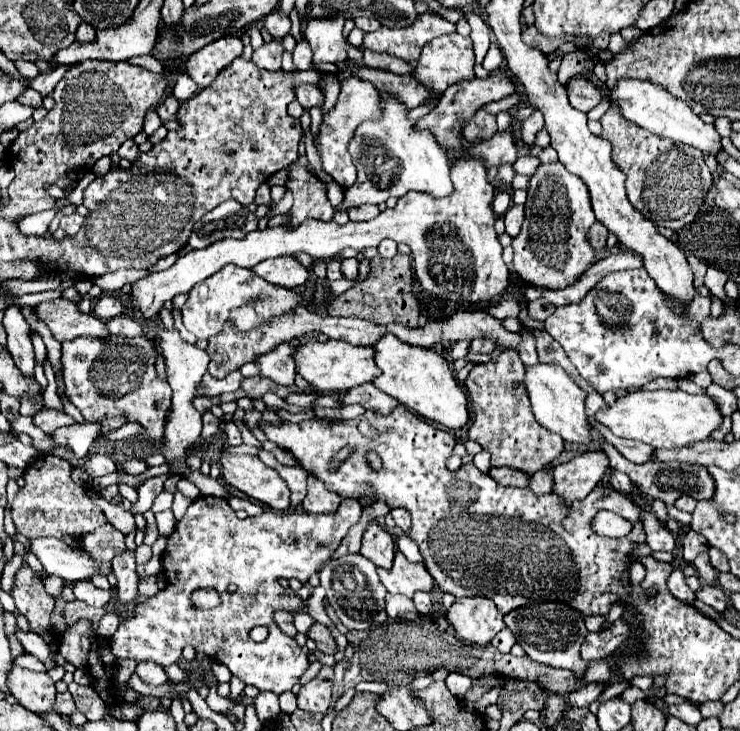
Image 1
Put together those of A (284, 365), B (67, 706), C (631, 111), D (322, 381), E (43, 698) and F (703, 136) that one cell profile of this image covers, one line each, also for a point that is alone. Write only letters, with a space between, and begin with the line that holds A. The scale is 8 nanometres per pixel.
A
B
C F
D
E

